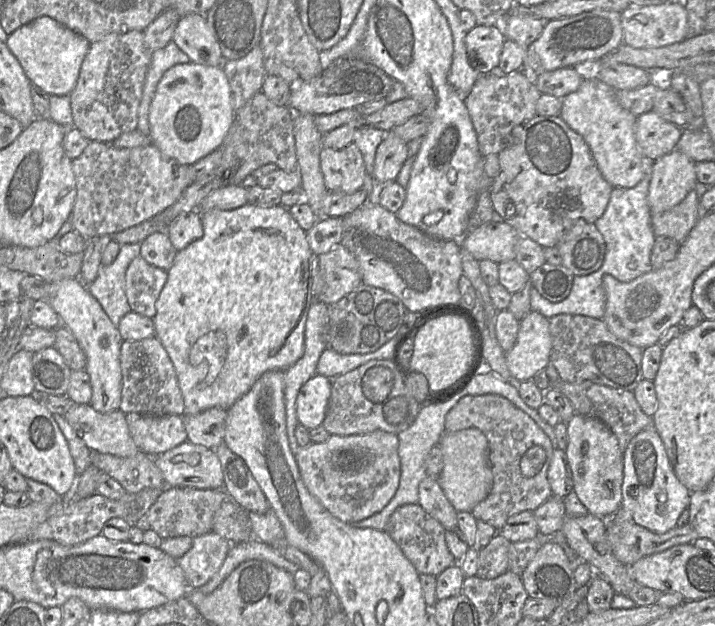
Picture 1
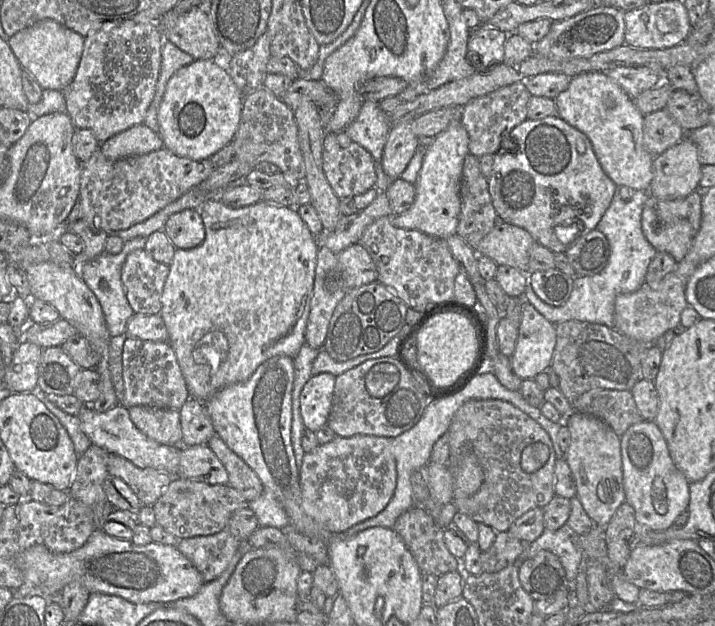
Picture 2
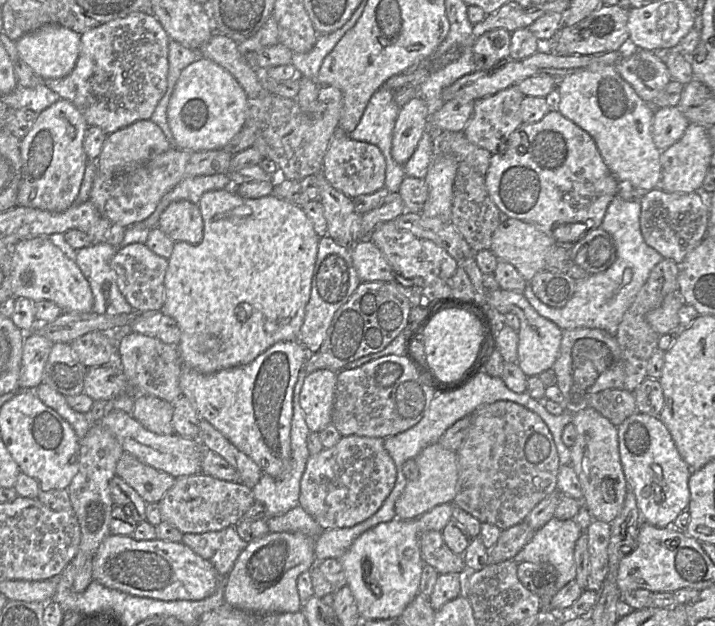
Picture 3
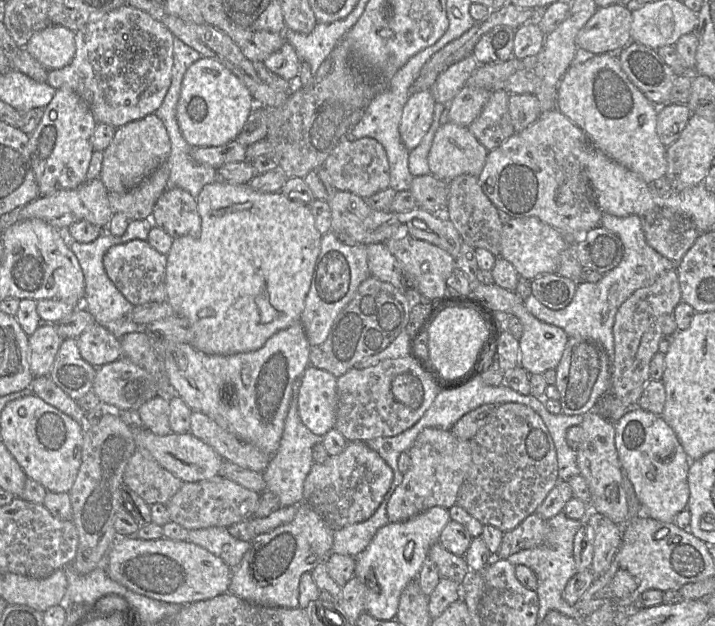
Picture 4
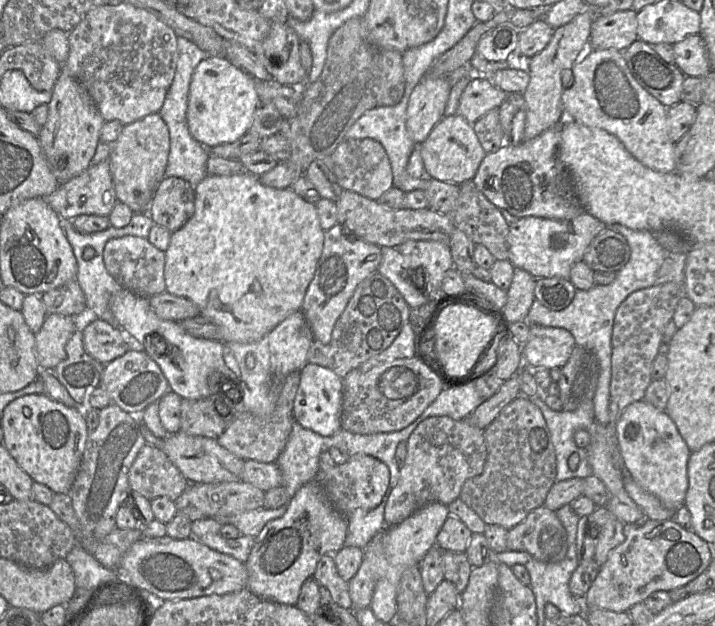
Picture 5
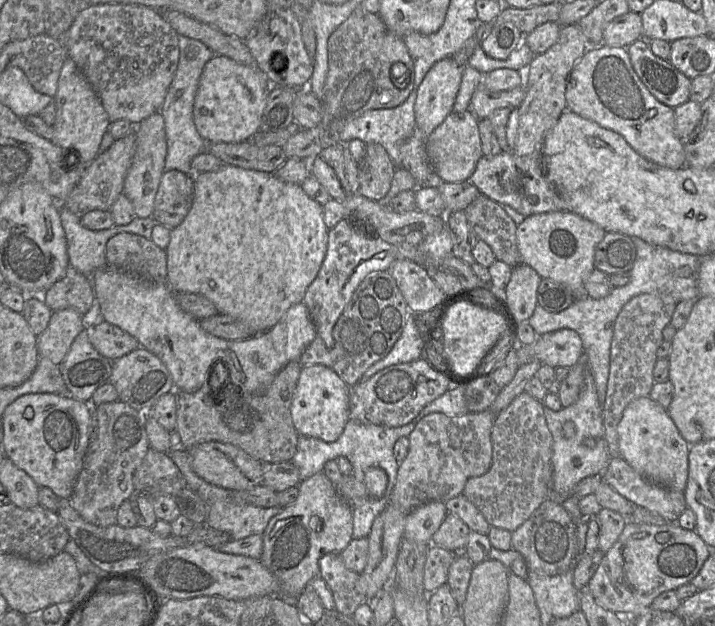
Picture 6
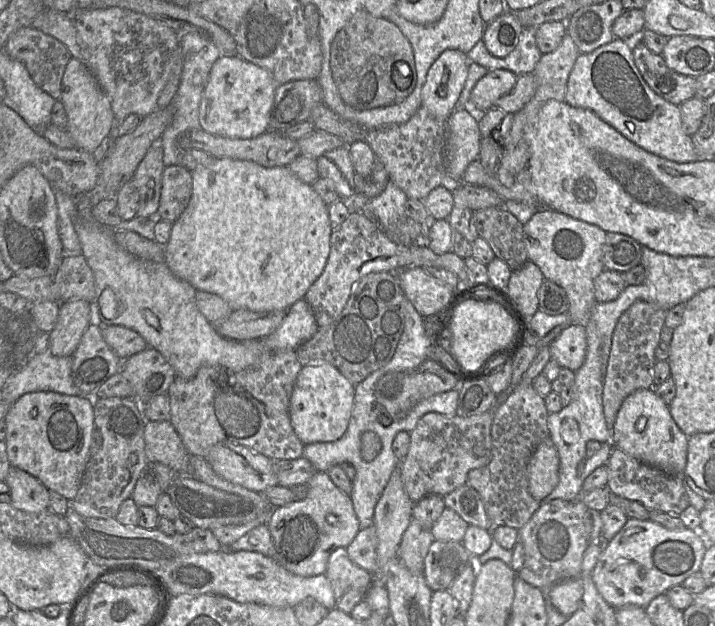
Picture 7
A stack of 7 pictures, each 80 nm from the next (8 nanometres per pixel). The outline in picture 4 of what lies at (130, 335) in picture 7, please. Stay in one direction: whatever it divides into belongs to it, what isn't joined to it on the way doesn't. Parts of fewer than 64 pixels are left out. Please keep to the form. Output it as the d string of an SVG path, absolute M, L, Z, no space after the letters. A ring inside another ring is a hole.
M99 323L82 332L76 343L82 358L96 368L123 356L120 339Z

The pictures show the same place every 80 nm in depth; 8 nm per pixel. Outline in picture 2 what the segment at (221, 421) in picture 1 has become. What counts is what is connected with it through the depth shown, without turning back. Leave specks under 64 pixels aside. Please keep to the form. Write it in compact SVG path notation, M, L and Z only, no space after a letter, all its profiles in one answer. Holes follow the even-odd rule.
M189 397L179 410L182 446L207 445L216 435L205 404Z

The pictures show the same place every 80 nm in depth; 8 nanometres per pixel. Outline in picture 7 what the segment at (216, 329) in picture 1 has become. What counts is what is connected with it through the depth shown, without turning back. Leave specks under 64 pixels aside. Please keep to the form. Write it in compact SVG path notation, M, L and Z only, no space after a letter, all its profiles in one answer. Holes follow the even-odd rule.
M213 158L208 164L199 165L192 172L190 201L181 216L172 223L170 238L164 246L165 263L179 279L186 281L198 291L220 296L233 310L247 309L254 312L287 311L295 302L304 298L309 287L322 274L330 254L330 224L328 205L311 185L298 179L287 166L267 168L252 161L231 158Z

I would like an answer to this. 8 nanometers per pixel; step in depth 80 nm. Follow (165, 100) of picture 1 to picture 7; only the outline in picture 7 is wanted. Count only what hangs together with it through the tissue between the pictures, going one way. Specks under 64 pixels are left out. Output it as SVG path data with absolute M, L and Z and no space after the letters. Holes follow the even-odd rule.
M238 55L221 56L213 64L199 106L199 124L205 132L227 138L250 139L268 130L278 85L266 69Z

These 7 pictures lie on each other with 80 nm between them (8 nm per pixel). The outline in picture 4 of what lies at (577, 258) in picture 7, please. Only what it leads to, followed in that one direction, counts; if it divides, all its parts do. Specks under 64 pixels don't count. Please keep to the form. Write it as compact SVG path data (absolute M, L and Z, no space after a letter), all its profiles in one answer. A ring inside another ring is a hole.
M535 217L512 218L502 227L500 257L510 262L521 278L529 281L544 274L556 273L560 255L569 247L571 244L562 233Z

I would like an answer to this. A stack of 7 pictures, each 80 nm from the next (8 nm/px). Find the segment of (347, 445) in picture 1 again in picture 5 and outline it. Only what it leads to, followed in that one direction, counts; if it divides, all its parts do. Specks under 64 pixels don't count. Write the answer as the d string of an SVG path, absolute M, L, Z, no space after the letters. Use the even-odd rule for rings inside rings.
M355 454L347 462L335 465L328 472L319 470L314 480L322 485L332 505L347 517L358 508L371 510L381 503L389 486L390 471L384 462L375 457Z

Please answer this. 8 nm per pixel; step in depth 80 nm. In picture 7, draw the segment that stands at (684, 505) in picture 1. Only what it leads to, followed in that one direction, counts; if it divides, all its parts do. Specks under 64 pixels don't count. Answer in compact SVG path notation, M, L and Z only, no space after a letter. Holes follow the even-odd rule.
M654 388L636 390L623 401L612 431L614 448L669 475L682 478L687 465L688 439L673 419L669 405Z

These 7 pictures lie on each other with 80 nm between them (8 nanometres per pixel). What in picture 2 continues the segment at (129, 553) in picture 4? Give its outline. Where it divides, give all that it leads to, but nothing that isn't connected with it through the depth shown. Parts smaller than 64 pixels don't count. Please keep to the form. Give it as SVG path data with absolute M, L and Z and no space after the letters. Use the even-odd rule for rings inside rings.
M96 530L82 547L73 552L56 553L44 545L33 545L16 554L14 563L26 585L14 591L17 595L39 592L46 598L53 598L68 583L77 581L90 593L119 596L133 603L171 604L194 596L205 583L201 573L177 546L155 542L136 545L102 530Z

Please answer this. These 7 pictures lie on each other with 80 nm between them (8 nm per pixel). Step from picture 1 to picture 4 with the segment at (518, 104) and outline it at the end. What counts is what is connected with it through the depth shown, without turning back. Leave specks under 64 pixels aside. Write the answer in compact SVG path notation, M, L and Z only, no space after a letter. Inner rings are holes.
M504 89L493 91L479 116L468 127L487 151L500 147L515 133L509 113L509 98L510 93Z

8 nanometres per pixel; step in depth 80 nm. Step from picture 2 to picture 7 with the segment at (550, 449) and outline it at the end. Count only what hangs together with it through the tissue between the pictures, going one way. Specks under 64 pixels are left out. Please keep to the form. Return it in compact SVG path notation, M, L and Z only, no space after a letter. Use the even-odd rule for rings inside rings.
M519 384L513 387L506 393L504 402L494 409L491 426L491 460L483 467L470 470L466 479L466 484L479 493L493 527L508 526L519 530L541 506L541 502L529 492L527 467L538 445L550 436L548 416L545 397L538 394L532 384Z

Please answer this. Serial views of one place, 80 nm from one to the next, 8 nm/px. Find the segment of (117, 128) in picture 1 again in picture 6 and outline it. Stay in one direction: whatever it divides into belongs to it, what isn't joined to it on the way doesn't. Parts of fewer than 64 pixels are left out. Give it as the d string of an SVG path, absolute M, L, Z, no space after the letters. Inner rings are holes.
M95 4L81 10L68 29L68 58L71 58L75 62L79 70L93 87L108 114L110 122L125 119L133 125L136 125L152 114L160 112L179 62L180 49L178 36L176 31L162 17L161 13L154 8L136 4Z

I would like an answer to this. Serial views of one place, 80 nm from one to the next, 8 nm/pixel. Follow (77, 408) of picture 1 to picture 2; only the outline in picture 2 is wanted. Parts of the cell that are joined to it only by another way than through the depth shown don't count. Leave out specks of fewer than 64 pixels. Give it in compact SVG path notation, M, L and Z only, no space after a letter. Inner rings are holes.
M117 404L106 412L96 412L91 405L84 405L77 417L92 444L126 458L139 468L154 468L173 478L179 477L182 445L165 445L147 437L131 421L127 407Z

